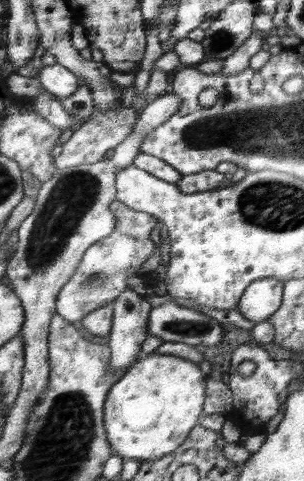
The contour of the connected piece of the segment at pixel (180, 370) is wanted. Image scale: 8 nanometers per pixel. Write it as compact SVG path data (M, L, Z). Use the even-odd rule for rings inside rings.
M151 354L137 360L117 381L117 388L113 388L113 392L109 392L105 400L105 428L108 429L112 450L115 450L121 459L139 462L155 461L171 454L197 425L197 418L203 410L203 398L205 398L205 376L199 372L193 361L163 354Z

